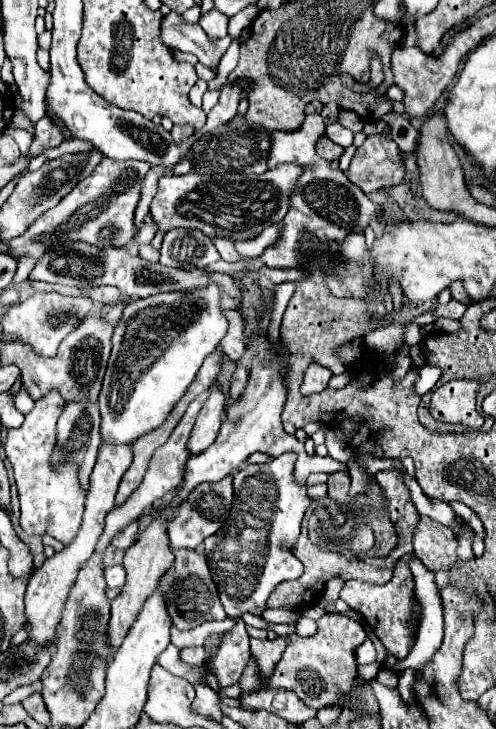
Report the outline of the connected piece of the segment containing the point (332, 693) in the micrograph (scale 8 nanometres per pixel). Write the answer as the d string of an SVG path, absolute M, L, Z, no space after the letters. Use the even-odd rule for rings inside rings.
M326 613L318 621L318 633L312 637L288 635L288 647L274 667L272 675L262 679L260 667L254 657L248 659L248 665L238 681L240 693L252 693L256 689L290 689L294 691L308 707L320 709L336 701L342 701L356 685L356 647L366 639L364 627L358 621L340 613ZM346 627L350 631L346 633Z

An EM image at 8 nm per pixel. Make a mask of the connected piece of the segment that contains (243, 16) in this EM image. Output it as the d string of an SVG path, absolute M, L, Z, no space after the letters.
M250 5L250 7L246 7L246 9L242 9L240 13L236 13L232 19L230 19L230 25L228 25L228 33L232 35L232 37L236 37L236 35L240 35L246 27L250 27L252 25L252 21L256 19L256 15L260 13L260 9L256 7L256 5Z

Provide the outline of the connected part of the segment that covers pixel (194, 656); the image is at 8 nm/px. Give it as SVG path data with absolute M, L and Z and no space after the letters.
M204 645L199 647L185 648L181 651L181 661L190 665L198 665L199 663L206 662L207 653Z

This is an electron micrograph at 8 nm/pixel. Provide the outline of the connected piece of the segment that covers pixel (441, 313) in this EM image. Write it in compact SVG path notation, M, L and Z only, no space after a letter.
M450 299L450 303L446 303L446 305L438 305L438 309L436 309L438 317L450 317L450 319L460 319L464 315L464 311L466 311L466 305L458 303L454 299Z

